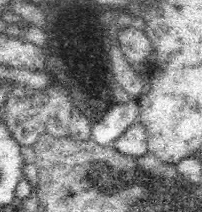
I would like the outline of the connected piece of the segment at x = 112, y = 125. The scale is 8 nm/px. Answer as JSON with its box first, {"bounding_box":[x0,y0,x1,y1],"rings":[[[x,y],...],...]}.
{"bounding_box":[90,98,139,146],"rings":[[[137,98],[115,103],[98,121],[91,122],[90,138],[101,146],[113,146],[113,142],[138,120],[139,111]]]}

